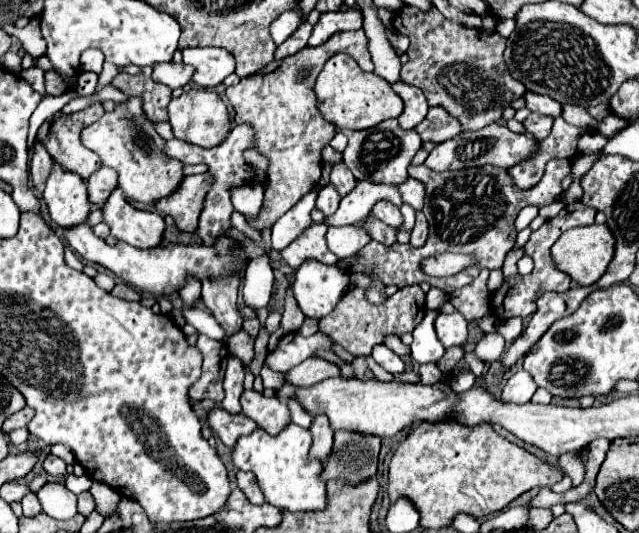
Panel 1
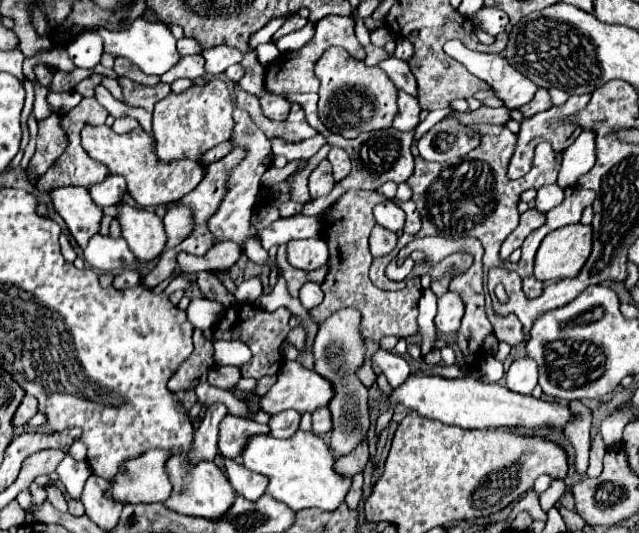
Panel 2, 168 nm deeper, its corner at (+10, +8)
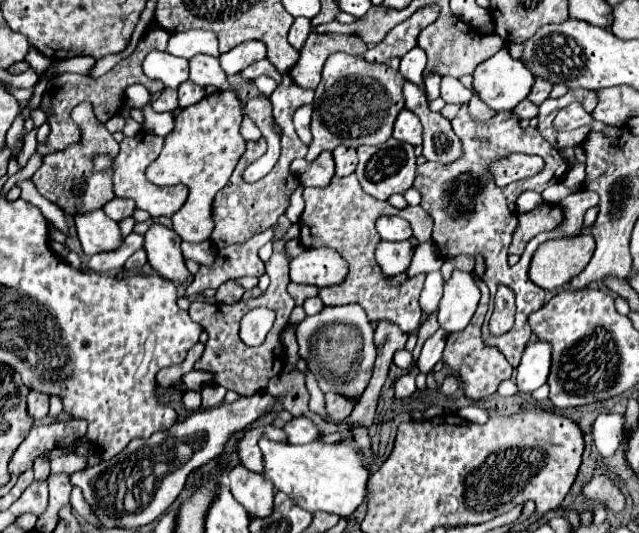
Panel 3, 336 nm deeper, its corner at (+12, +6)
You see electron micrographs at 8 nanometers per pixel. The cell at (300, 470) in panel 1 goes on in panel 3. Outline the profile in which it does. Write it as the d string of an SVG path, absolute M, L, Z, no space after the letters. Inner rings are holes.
M260 439L260 449L264 455L264 477L274 483L274 487L294 499L302 509L316 513L326 511L340 517L352 517L358 507L368 499L368 477L370 467L364 463L360 451L350 443L308 443L308 445L288 445L270 439Z

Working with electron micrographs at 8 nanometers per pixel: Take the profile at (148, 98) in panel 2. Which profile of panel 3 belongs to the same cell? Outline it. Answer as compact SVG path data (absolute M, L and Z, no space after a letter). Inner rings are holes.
M164 89L154 101L154 111L174 111L178 107L178 89Z

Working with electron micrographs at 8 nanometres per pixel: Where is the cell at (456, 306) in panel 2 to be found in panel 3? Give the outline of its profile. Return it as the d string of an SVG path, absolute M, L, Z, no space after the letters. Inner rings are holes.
M454 269L444 285L444 297L438 307L438 323L446 333L462 331L480 301L480 289L472 273Z

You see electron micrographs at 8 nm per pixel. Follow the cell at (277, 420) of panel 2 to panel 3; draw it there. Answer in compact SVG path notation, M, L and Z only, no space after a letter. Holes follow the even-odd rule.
M296 417L284 427L290 443L312 443L322 437L320 429L308 417Z

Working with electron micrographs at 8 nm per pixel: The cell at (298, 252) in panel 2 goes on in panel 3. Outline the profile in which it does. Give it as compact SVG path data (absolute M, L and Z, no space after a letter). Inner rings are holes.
M328 247L306 249L290 261L290 279L294 283L314 285L322 289L340 285L346 275L348 263L344 263L344 259Z

